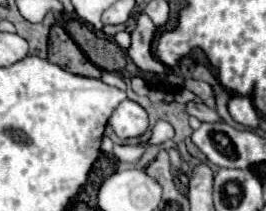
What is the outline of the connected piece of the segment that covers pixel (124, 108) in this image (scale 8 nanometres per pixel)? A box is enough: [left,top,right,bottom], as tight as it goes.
[109,99,149,139]

